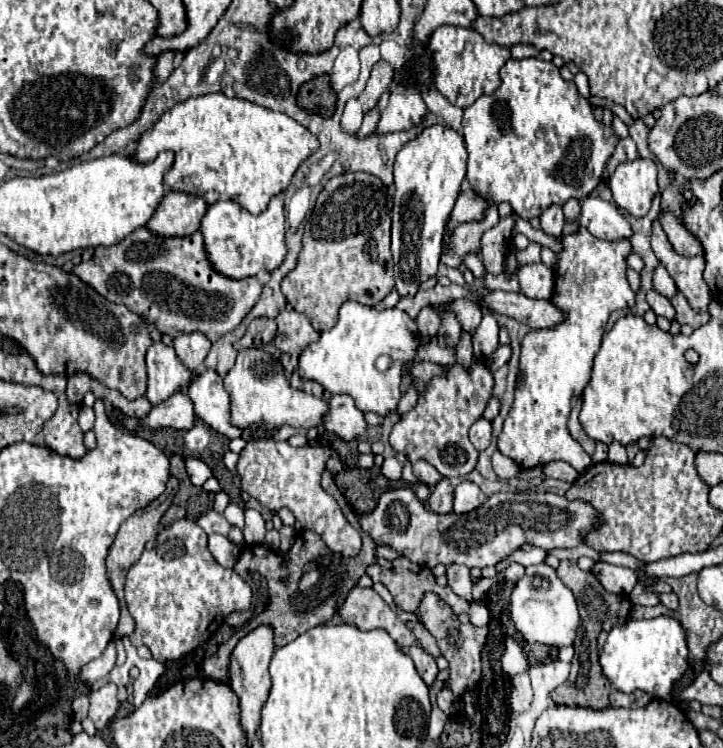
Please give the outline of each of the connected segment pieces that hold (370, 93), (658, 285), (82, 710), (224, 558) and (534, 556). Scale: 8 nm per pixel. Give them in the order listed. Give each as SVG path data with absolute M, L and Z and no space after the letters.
M379 60L379 62L373 66L371 76L369 76L369 80L367 80L367 86L365 86L363 94L359 96L359 102L361 102L363 110L365 110L365 114L379 104L379 100L381 100L381 96L383 96L385 92L389 92L389 86L391 86L391 82L393 82L393 74L395 74L395 72L393 72L391 64L385 62L385 60Z
M659 264L655 270L653 270L653 290L657 290L659 294L663 294L665 298L673 298L677 294L677 286L675 286L675 280L667 274L665 266Z
M81 695L74 699L72 703L72 710L75 720L83 720L88 715L89 697L88 695Z
M221 534L209 536L209 550L211 550L213 558L225 568L233 568L235 562L239 560L239 548L233 542L229 542L229 538L225 538Z
M531 548L531 550L515 550L513 554L509 554L507 558L503 558L503 562L497 562L495 570L497 574L501 574L505 568L509 568L513 562L523 564L523 566L533 566L533 564L541 564L545 560L547 552L543 548Z

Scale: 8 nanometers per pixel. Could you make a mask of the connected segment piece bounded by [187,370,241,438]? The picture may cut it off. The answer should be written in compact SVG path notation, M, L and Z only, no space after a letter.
M205 370L189 384L187 396L193 400L195 416L227 438L239 438L241 430L231 426L231 398L223 388L223 378L215 370Z

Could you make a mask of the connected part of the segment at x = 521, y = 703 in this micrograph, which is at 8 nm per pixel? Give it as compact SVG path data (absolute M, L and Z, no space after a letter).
M521 672L511 678L511 710L513 712L527 712L533 700L533 690L527 672Z

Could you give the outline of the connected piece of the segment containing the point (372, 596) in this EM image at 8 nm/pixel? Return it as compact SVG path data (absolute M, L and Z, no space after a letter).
M355 586L345 604L339 608L339 616L347 624L355 624L359 630L383 628L397 642L397 646L415 644L415 636L411 630L397 620L395 610L383 602L383 598L373 588Z

